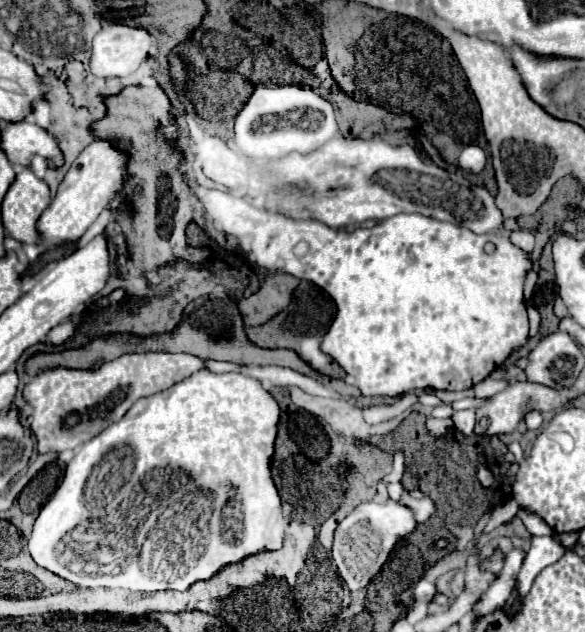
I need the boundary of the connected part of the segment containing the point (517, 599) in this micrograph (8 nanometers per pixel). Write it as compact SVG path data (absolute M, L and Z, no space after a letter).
M554 535L532 537L532 547L530 547L530 551L528 551L528 555L526 555L526 559L524 559L524 565L522 565L522 569L520 569L520 573L518 573L516 585L514 585L514 589L512 589L512 593L510 593L510 597L508 597L508 601L504 603L502 611L508 613L508 615L520 611L520 609L522 609L522 601L524 601L524 597L528 595L528 591L530 591L530 587L532 587L536 575L538 575L544 567L556 563L566 551L568 551L568 549L566 549Z

